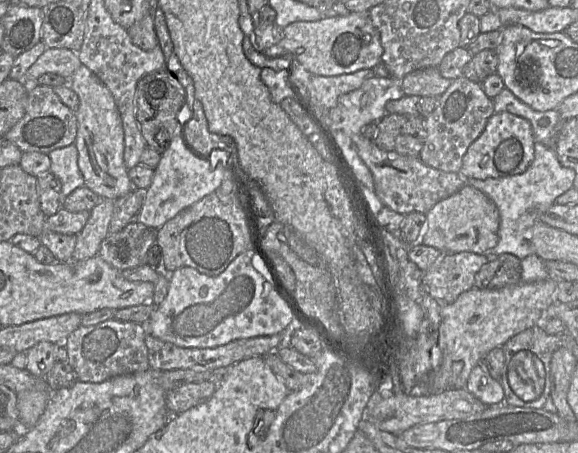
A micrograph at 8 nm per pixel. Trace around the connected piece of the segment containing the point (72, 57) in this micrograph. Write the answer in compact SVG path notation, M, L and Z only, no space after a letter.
M47 48L28 69L24 82L28 85L36 83L45 73L56 73L69 80L80 65L82 63L75 51L66 48Z

